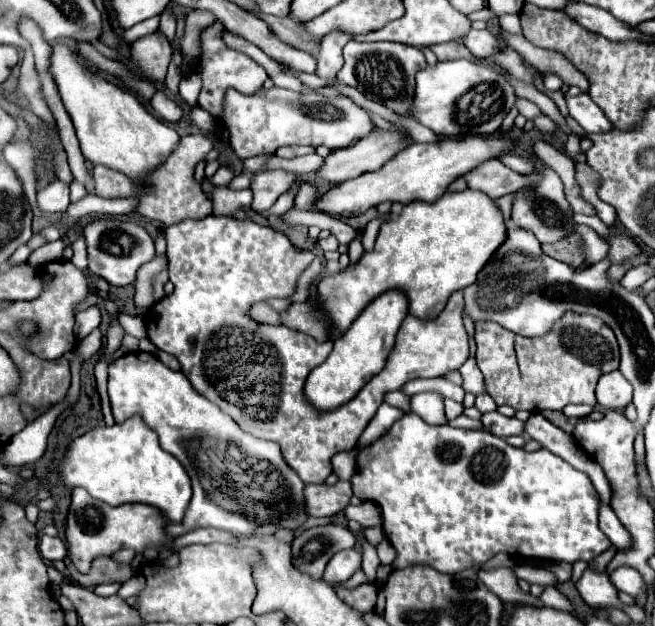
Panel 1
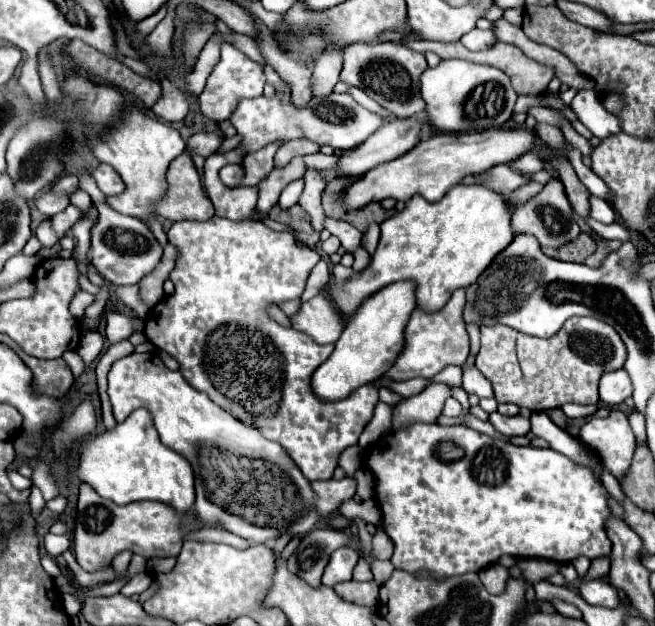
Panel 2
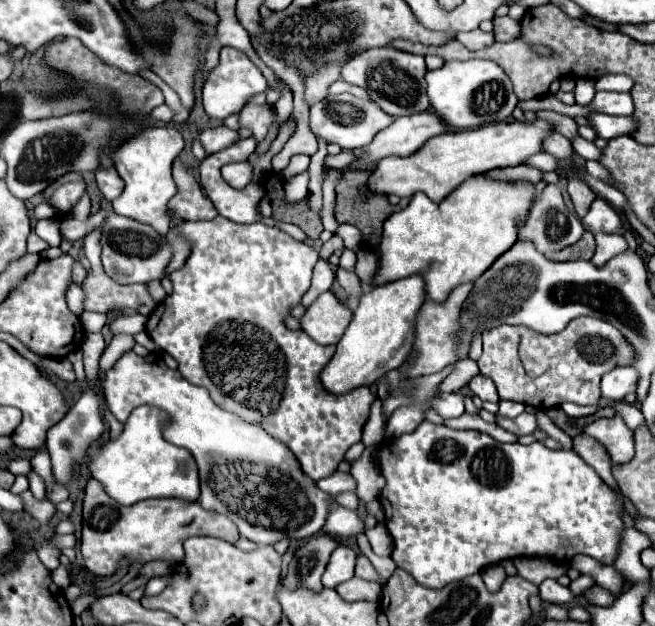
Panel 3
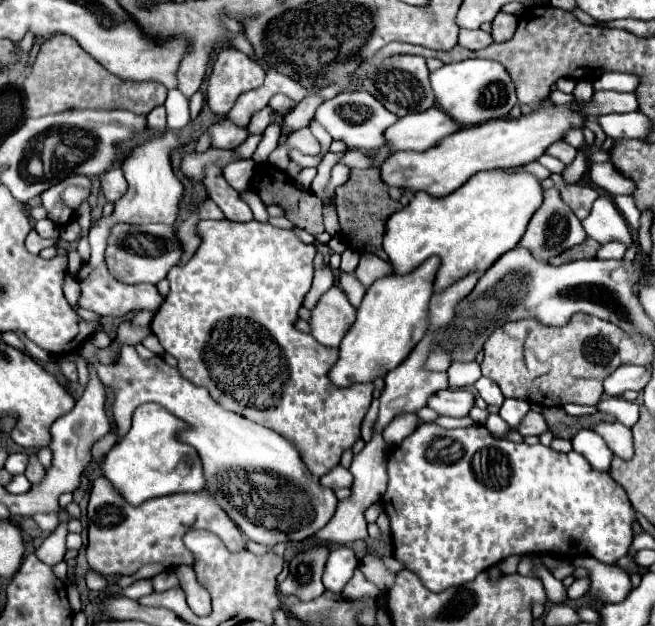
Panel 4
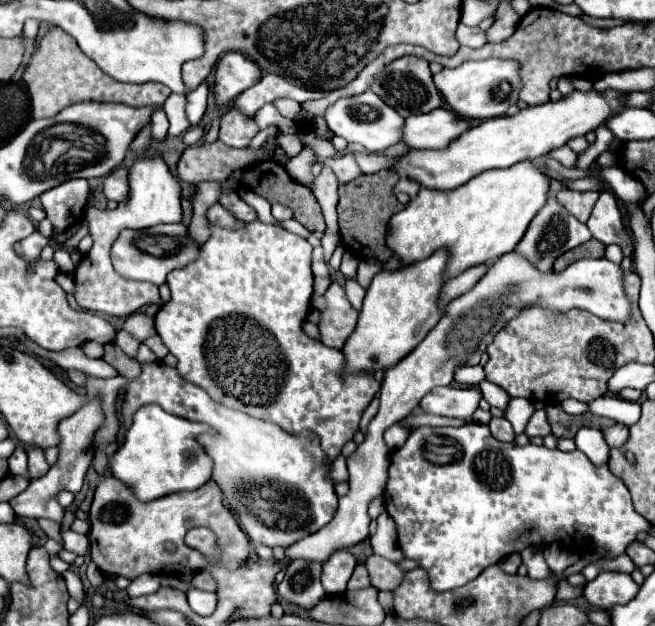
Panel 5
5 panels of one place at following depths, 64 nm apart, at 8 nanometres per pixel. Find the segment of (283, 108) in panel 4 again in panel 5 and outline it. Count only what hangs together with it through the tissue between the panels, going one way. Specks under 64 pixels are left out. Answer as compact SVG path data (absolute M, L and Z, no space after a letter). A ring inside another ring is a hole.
M280 98L274 102L274 105L279 113L289 120L293 120L301 110L301 104L289 98Z

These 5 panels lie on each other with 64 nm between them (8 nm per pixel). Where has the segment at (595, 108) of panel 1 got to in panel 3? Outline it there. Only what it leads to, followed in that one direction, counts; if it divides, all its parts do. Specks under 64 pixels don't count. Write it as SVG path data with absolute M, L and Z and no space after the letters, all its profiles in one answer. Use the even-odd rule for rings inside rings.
M576 80L576 104L588 106L594 98L594 82L592 80ZM596 112L590 116L590 122L592 122L596 134L606 140L616 138L616 136L624 136L624 134L630 136L638 128L638 122L634 116L608 116L608 114Z

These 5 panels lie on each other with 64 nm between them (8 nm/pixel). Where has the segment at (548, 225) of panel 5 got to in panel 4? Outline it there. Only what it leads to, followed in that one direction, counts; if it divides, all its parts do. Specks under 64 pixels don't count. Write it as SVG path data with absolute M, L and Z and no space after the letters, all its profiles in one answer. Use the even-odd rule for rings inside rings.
M552 188L552 190L544 190L544 202L536 210L536 214L532 216L532 220L528 224L528 230L520 240L520 246L528 248L532 252L532 256L536 256L540 262L548 262L552 256L558 256L560 252L582 244L584 238L586 238L586 232L584 232L580 220L562 202L560 192L556 188Z

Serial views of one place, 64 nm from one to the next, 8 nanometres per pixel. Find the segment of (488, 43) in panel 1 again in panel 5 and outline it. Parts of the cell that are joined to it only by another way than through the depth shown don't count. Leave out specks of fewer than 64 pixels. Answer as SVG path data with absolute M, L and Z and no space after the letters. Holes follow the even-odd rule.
M458 24L456 30L456 40L460 42L460 46L468 46L468 48L480 48L482 44L486 44L486 34L476 26L466 26L466 24Z

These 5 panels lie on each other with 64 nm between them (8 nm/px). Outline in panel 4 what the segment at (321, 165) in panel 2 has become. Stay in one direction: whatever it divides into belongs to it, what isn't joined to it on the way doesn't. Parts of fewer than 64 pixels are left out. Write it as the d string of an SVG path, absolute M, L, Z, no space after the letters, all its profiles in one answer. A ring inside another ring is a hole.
M350 150L342 160L342 164L348 164L352 168L372 168L374 166L374 158L360 152L360 150Z

